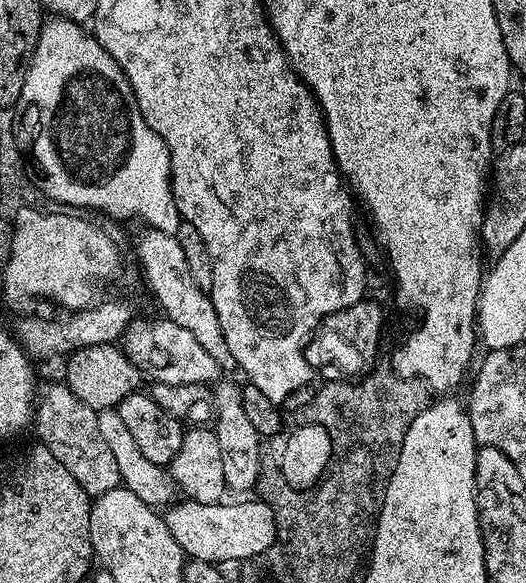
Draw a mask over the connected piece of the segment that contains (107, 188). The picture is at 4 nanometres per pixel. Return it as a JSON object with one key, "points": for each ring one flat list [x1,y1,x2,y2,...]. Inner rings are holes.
{"points":[[51,18,44,23,42,30,39,32,39,41,33,54,35,64,31,69,31,76,28,76,27,86,24,88,23,100,19,106,16,124,23,147,29,150,31,146,32,161,36,165,42,186,52,196,58,196,61,200,71,200,71,204,84,204,92,212,99,208,107,208,107,212,113,214,116,222,123,222,123,220,133,219,134,216,140,216,143,219,142,223,146,227,156,228,162,232,176,233,181,217,175,205,173,190,171,189,171,155,169,150,161,137,145,122,145,118,139,109,137,98,133,94,133,86,129,82,129,78,125,78,121,66,95,41,94,35,88,29,86,32,83,28,86,27,74,20],[35,127,37,127,37,134,35,140,32,139,31,142,30,128]]}

